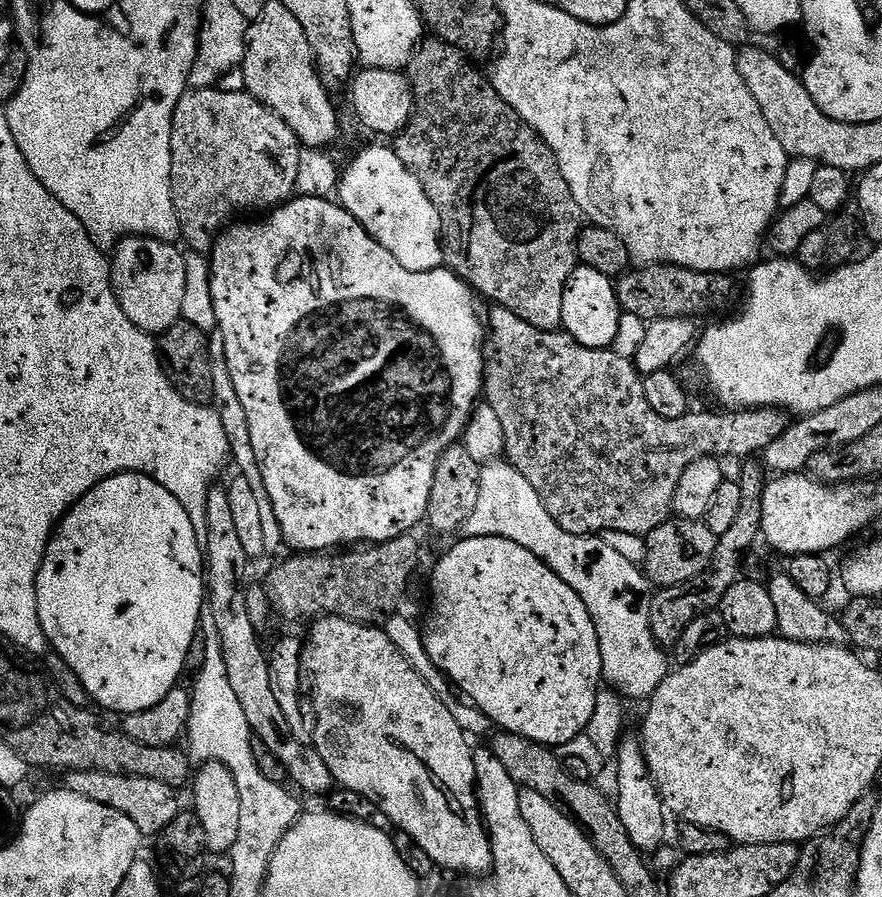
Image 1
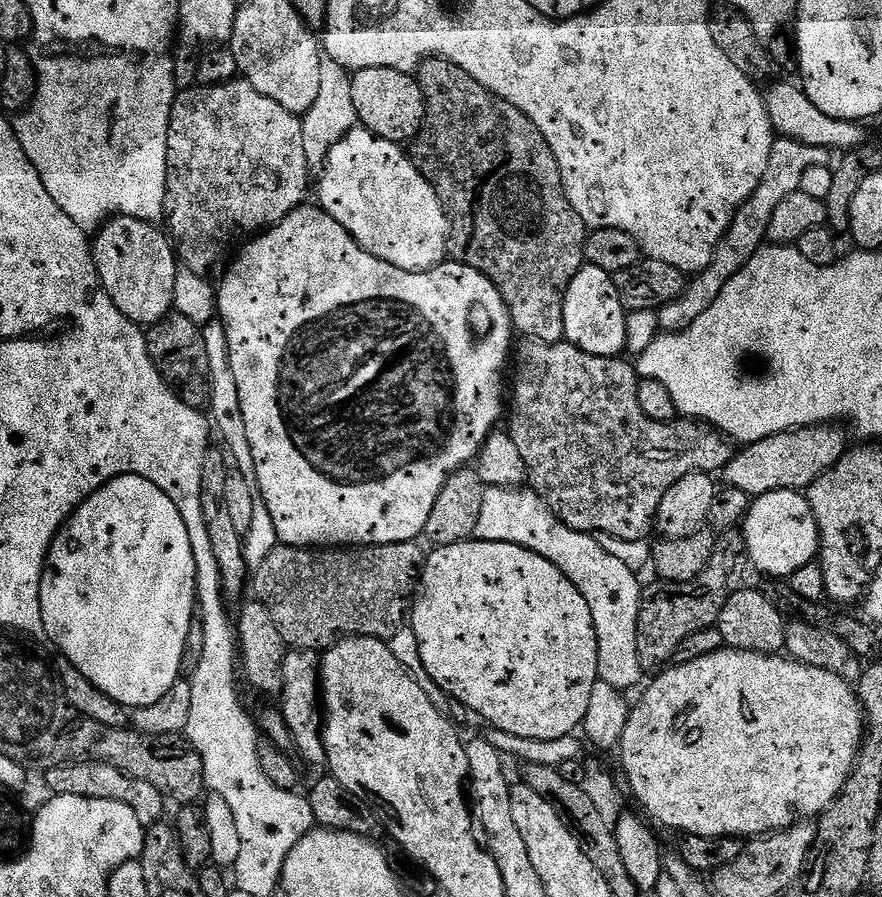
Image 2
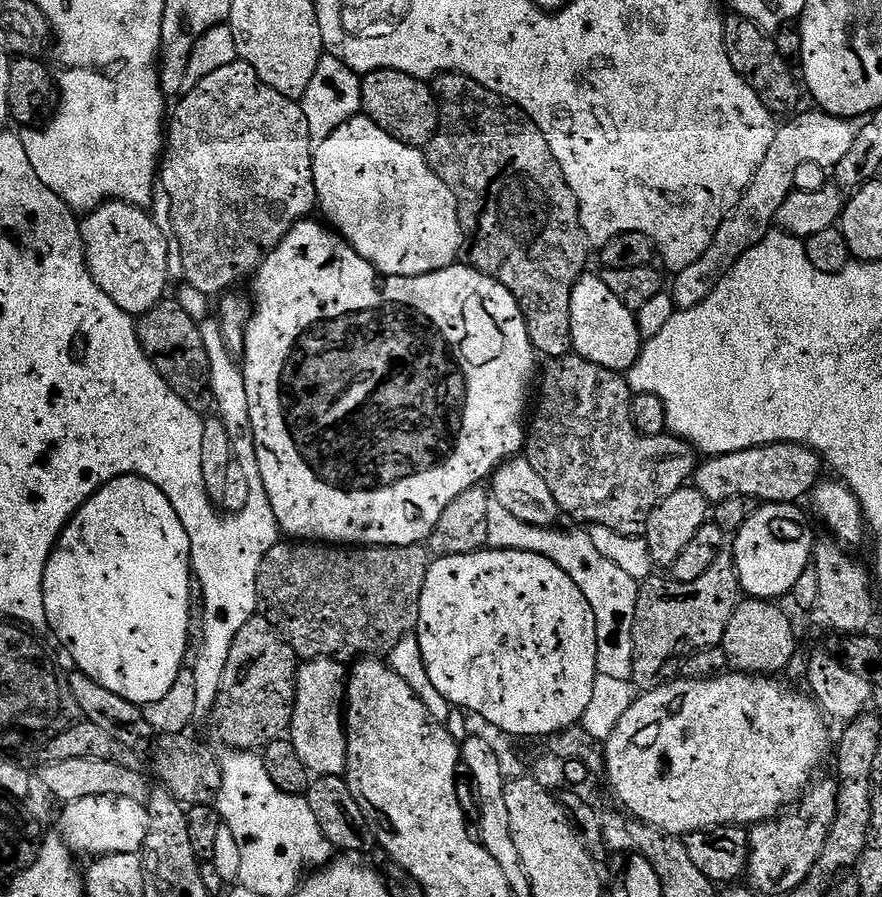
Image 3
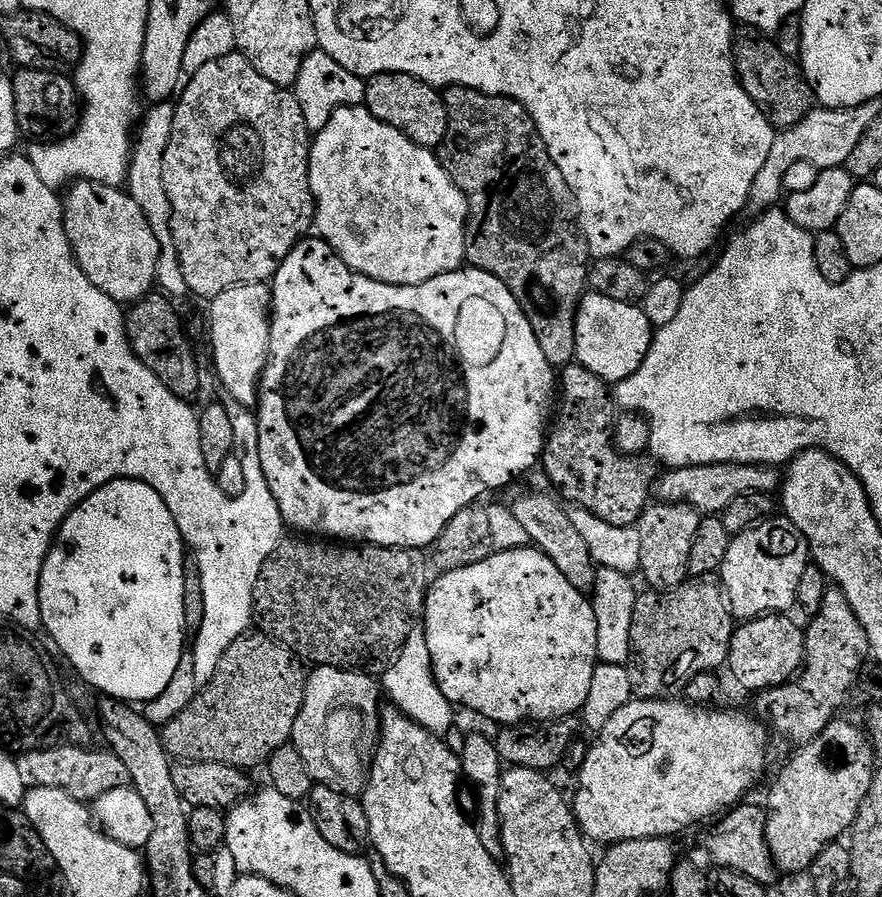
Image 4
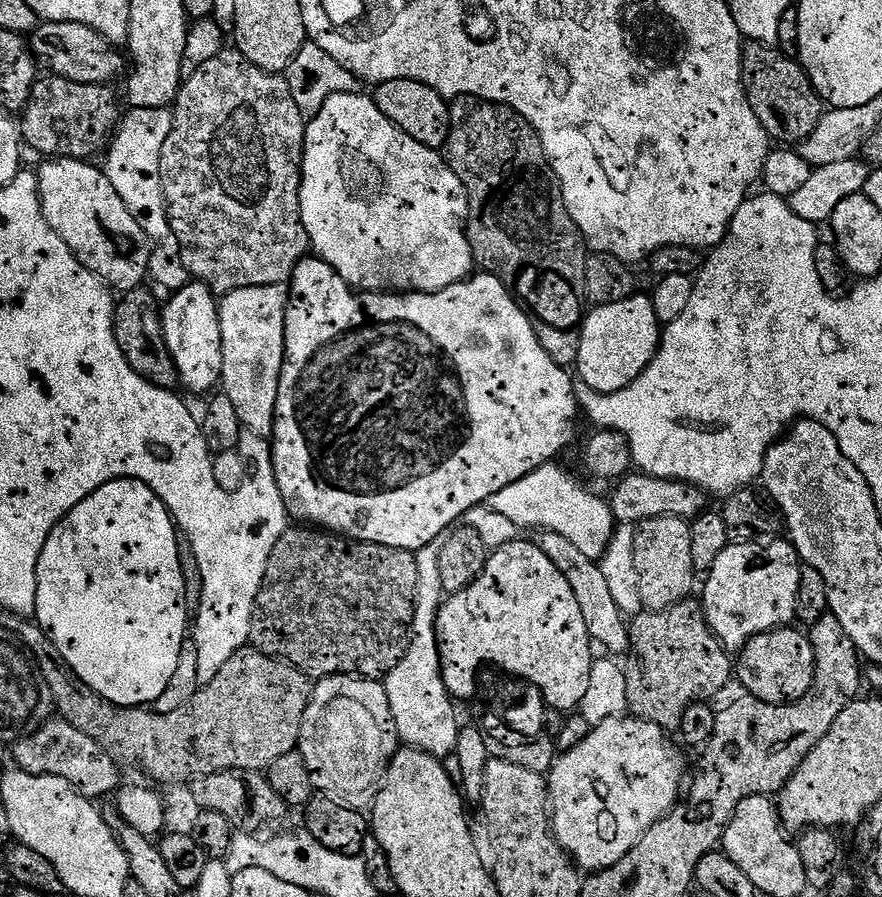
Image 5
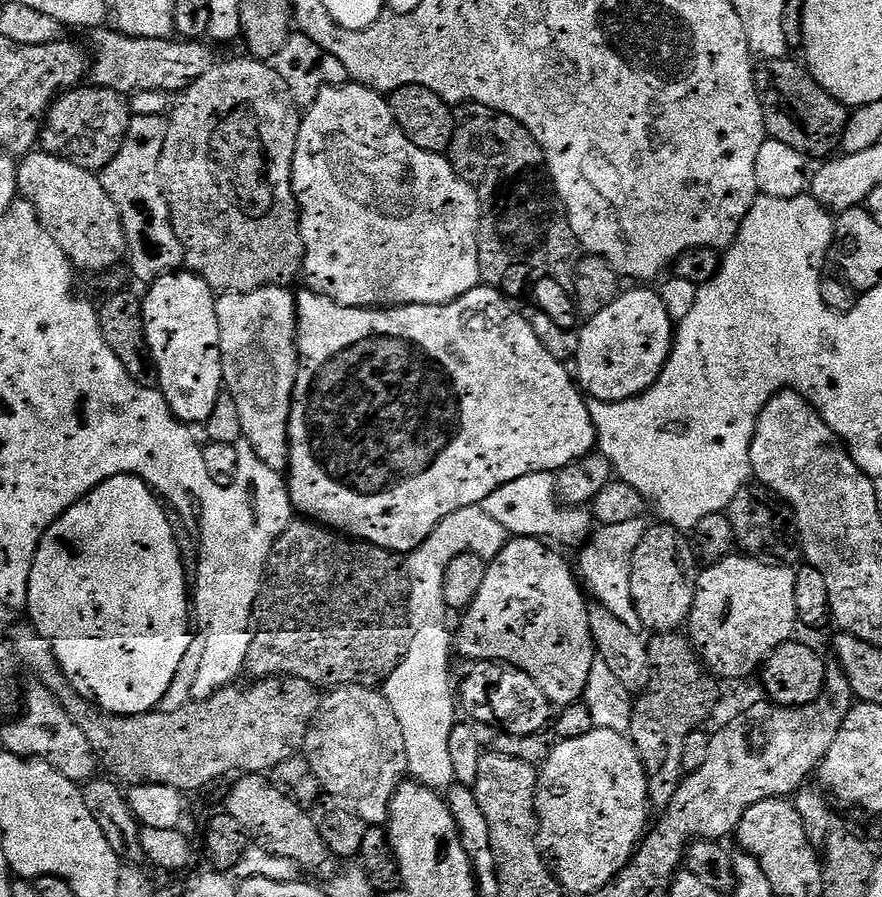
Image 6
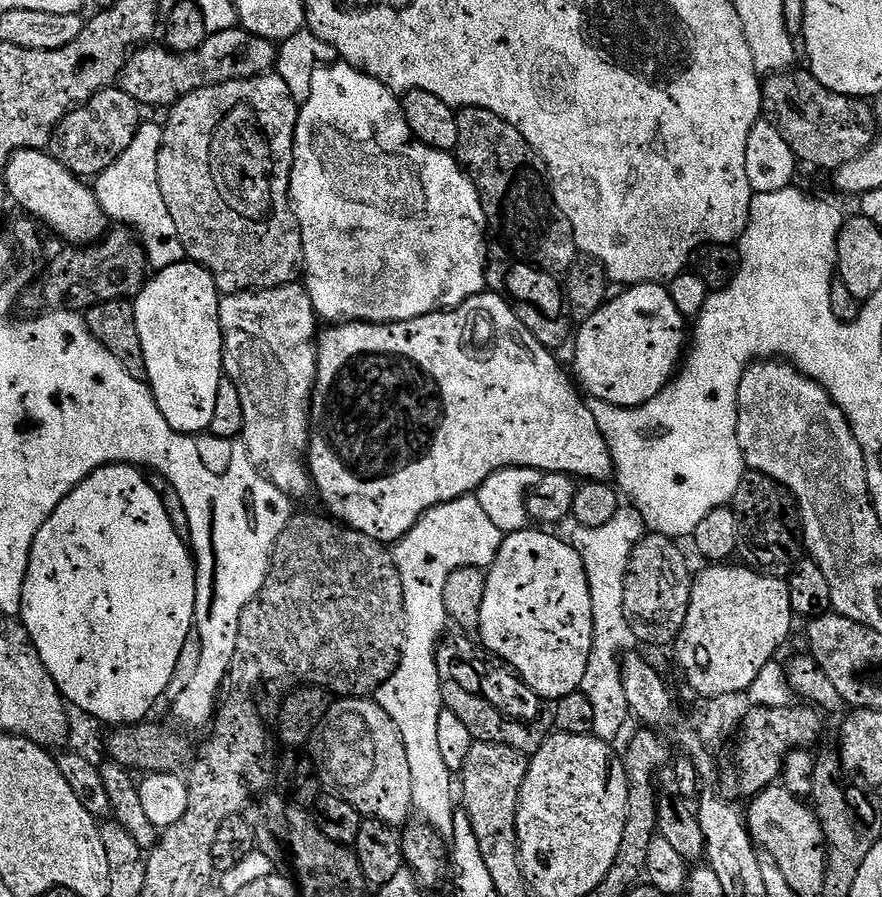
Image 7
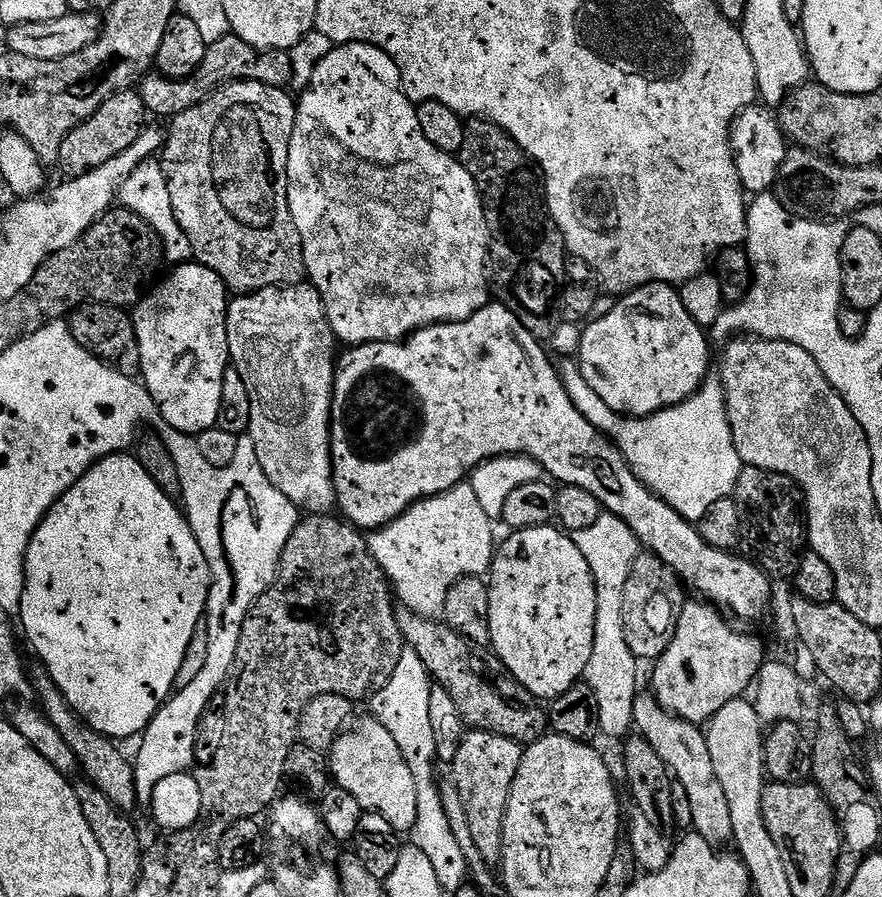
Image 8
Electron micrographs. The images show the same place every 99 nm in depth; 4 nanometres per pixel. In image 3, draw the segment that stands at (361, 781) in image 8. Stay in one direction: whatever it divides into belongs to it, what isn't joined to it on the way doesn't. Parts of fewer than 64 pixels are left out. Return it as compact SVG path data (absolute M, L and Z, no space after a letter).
M305 660L296 669L296 697L290 739L313 777L344 776L348 771L346 697L349 669L341 661Z

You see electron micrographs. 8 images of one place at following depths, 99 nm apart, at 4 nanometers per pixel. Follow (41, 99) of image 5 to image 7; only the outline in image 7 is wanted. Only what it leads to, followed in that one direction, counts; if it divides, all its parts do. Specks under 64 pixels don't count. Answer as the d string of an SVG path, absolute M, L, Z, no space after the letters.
M118 86L103 88L81 108L75 108L62 118L53 132L50 154L75 176L81 178L100 176L107 168L114 166L122 150L126 150L130 142L134 142L134 134L142 123L140 112L142 113L141 105Z

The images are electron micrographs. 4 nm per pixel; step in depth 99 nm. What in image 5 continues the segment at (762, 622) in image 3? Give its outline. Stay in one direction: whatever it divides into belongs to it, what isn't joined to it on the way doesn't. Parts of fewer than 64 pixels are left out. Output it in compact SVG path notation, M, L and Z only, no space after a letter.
M785 626L764 632L751 639L737 655L735 677L753 699L767 704L791 704L809 692L816 673L816 651L811 637L794 629L795 627Z

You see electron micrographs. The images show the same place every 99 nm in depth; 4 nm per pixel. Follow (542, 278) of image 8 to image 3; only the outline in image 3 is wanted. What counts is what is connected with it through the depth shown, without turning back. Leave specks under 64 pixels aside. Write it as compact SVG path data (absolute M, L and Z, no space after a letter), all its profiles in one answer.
M461 72L439 73L434 80L434 91L440 106L440 125L434 138L428 143L426 155L428 165L432 167L434 174L438 174L438 178L442 178L442 182L446 182L446 186L452 188L460 207L463 259L468 267L476 268L482 274L494 278L499 284L506 286L506 290L510 290L510 294L514 294L524 315L532 347L541 357L555 358L569 355L573 351L572 331L570 330L570 298L574 286L580 281L580 277L585 275L587 268L584 267L588 264L590 245L586 238L586 230L582 230L578 198L574 198L574 190L570 190L570 182L566 182L566 174L562 174L562 166L558 166L558 158L554 158L554 150L550 150L550 142L546 142L546 134L542 134L542 130L538 130L535 122L516 104L510 103L509 100L503 100L501 96L486 90L486 86L474 82L474 78L463 76Z

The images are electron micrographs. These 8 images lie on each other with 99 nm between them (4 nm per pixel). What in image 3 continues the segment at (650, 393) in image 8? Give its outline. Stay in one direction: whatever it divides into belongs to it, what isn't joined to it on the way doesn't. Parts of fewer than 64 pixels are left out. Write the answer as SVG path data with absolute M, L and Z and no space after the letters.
M585 274L574 286L570 298L570 330L575 355L590 362L598 362L598 366L606 366L606 370L627 373L640 357L642 337L636 313L618 302L617 296L610 291L610 286L606 286L599 275Z

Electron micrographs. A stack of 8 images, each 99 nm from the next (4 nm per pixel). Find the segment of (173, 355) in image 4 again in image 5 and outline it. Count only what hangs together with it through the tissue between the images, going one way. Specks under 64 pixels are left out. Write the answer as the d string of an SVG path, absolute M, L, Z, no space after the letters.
M144 286L135 288L123 293L115 301L114 334L126 362L130 362L130 366L139 376L146 378L151 384L157 384L159 388L172 390L180 384L180 375L166 346L164 327L160 321L162 304L161 301L156 301L154 293L147 292L146 289Z

